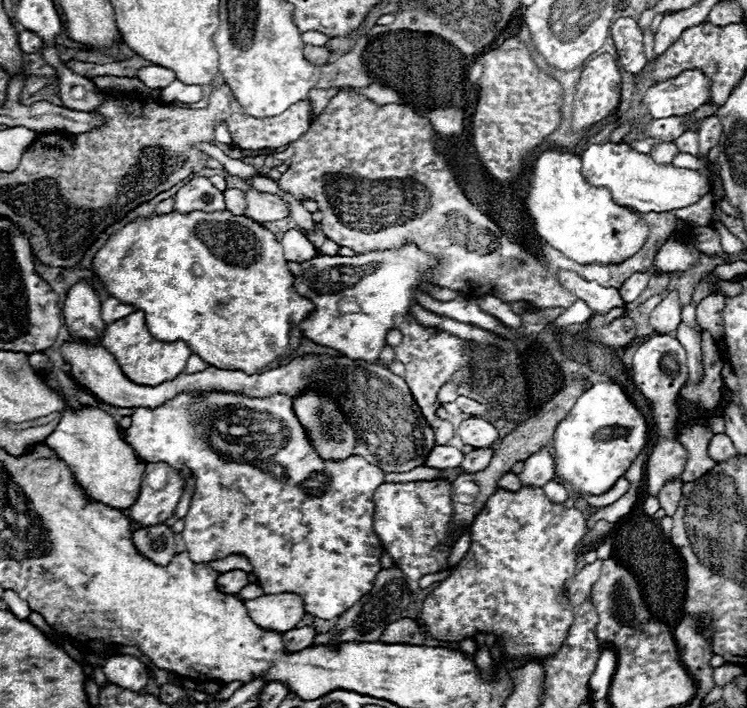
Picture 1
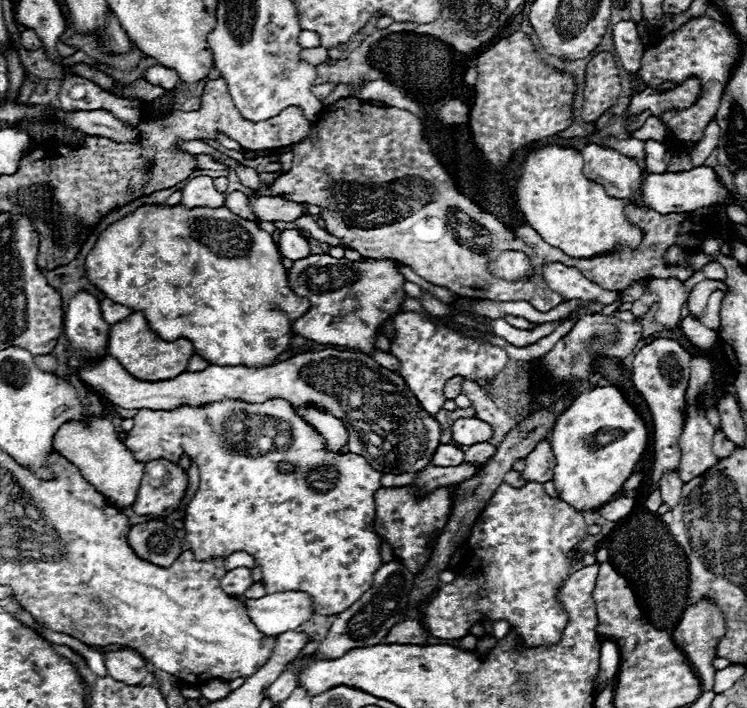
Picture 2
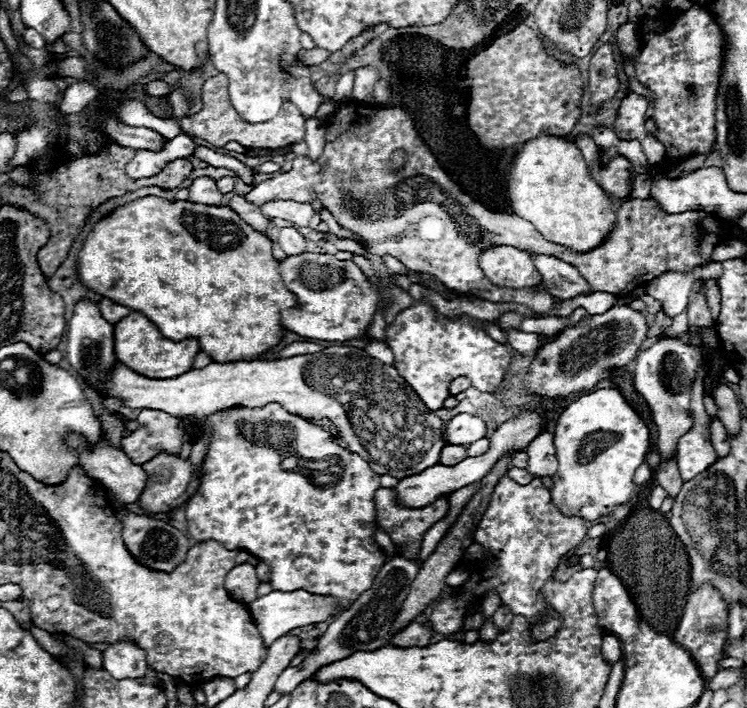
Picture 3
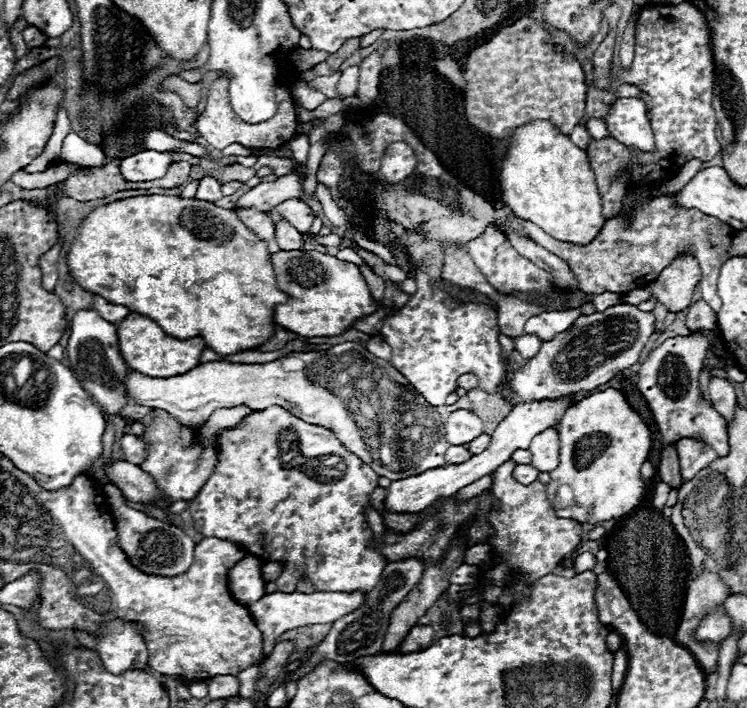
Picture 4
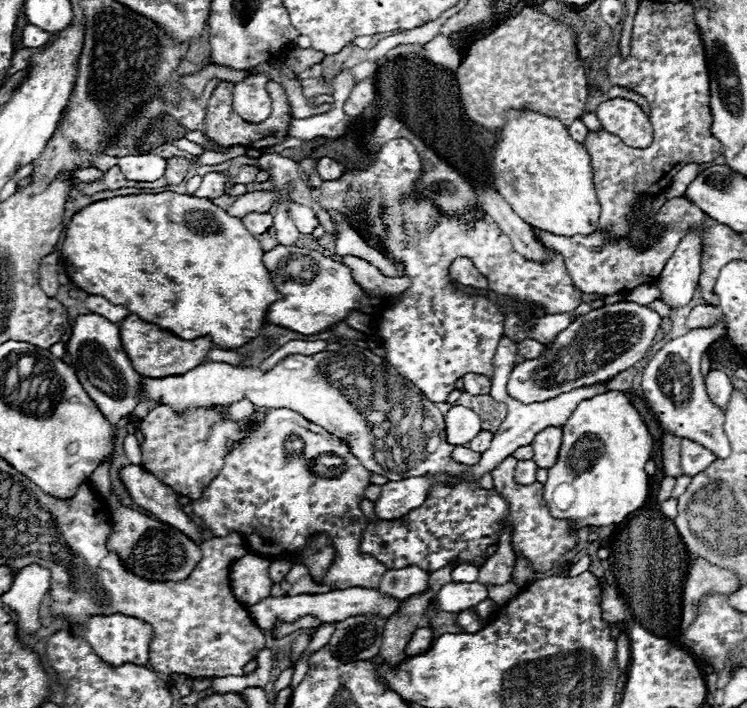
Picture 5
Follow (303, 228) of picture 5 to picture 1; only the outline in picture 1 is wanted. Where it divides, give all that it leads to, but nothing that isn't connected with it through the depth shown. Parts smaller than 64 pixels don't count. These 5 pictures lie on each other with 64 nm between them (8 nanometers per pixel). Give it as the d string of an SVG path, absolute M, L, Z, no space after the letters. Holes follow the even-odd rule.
M252 186L246 190L246 210L244 216L264 224L264 222L274 222L282 220L288 216L288 206L274 194L268 192L258 192Z

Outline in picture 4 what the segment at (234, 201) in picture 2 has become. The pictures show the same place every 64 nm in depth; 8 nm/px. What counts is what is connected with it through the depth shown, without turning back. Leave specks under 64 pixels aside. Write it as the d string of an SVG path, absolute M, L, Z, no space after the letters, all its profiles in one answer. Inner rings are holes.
M238 208L236 214L252 232L256 232L260 238L264 238L268 242L268 250L272 254L276 254L280 250L276 244L276 238L274 238L274 222L272 222L270 214L260 212L256 208Z

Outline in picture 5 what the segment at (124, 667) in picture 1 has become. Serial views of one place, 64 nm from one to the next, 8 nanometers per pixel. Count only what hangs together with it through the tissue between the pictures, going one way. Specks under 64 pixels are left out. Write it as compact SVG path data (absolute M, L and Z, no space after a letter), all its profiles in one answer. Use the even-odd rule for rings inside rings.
M112 614L112 616L88 618L88 622L82 624L80 628L84 630L84 640L106 664L110 666L122 666L122 664L146 666L148 664L148 644L152 638L152 626L148 626L146 622L140 622L138 618L128 618L124 614Z

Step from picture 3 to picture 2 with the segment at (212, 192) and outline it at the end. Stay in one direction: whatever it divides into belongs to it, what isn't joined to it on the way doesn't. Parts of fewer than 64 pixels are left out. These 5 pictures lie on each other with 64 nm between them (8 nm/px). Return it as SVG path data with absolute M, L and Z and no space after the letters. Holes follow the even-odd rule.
M198 176L192 178L184 188L182 188L182 200L180 204L184 208L220 208L224 206L224 194L214 188L214 182L210 176Z

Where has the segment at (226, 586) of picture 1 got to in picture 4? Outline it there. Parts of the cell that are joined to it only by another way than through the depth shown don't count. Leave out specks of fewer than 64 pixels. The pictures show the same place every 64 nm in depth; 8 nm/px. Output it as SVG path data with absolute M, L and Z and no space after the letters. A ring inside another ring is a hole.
M252 554L242 558L228 572L228 590L236 602L250 606L264 596L264 580L260 576L260 560Z

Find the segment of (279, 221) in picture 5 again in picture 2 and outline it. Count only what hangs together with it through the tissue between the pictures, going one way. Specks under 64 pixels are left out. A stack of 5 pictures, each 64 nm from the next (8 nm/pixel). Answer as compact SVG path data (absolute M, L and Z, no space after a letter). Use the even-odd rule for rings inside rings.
M284 230L280 234L280 240L278 240L278 246L280 246L280 252L284 258L290 258L290 260L300 260L300 258L308 258L312 252L310 252L310 244L308 240L300 234L300 230Z

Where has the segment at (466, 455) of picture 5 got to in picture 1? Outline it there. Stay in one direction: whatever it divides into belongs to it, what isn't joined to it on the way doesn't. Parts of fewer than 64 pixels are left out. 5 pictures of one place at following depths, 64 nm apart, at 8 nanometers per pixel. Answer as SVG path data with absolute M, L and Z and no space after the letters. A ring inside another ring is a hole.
M434 446L424 462L424 466L430 468L454 468L460 466L462 462L462 452L456 450L454 446Z

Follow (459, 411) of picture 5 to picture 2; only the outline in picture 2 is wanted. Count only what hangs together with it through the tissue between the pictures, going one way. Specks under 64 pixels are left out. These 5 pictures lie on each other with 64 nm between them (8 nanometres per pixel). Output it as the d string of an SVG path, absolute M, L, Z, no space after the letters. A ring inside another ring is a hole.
M460 418L450 426L450 432L452 432L452 438L464 446L488 442L494 434L490 424L486 424L480 418Z

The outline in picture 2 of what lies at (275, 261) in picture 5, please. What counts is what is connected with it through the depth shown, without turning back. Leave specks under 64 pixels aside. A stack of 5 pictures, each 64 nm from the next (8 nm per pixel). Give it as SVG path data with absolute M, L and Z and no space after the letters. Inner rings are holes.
M312 254L296 260L294 268L288 270L288 282L300 298L308 300L310 310L292 324L292 330L316 344L342 346L346 350L372 356L378 330L400 312L406 296L406 278L398 270L396 262L398 260L392 258L362 258L352 262L348 258L332 258L328 254ZM346 296L358 300L358 310L340 314L340 304Z

